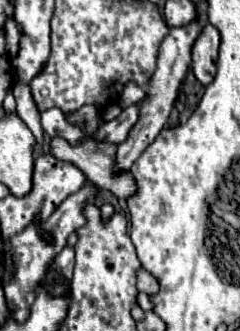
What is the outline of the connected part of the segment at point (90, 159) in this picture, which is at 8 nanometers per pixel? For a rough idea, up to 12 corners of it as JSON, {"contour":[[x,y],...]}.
{"contour":[[50,139],[50,153],[80,167],[92,183],[120,199],[134,193],[130,173],[110,175],[116,145]]}

